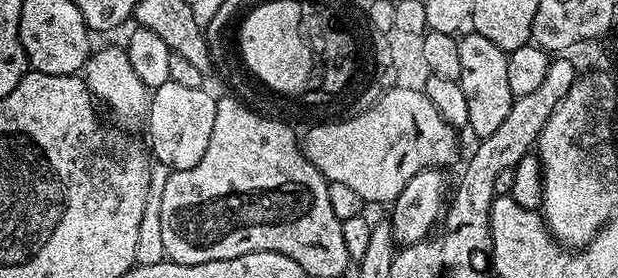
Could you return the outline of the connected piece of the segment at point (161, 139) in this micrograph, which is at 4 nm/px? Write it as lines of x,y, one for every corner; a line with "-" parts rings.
171,81
155,88
150,96
146,130
151,158
168,166
171,172
198,165
198,161
202,161
202,153
206,153
206,145
210,145
217,96
211,95
204,87
190,89

